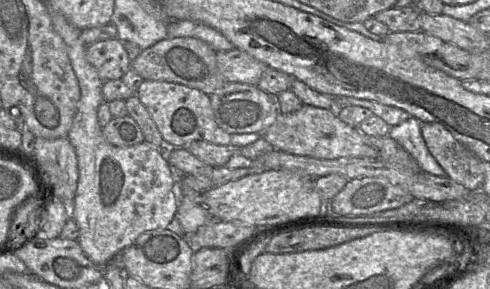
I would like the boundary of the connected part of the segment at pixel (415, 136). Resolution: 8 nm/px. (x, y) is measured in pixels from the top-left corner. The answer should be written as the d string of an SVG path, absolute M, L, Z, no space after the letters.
M410 117L391 127L388 136L401 145L418 163L421 171L437 177L446 176L445 171L429 152L421 133L421 122Z

